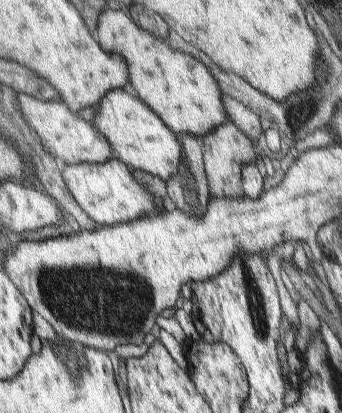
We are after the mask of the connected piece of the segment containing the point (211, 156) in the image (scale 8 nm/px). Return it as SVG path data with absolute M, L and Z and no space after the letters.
M231 121L218 125L211 133L204 135L203 147L205 152L204 164L208 185L213 197L230 197L241 199L247 193L242 187L242 166L245 163L254 163L257 159L256 144Z

